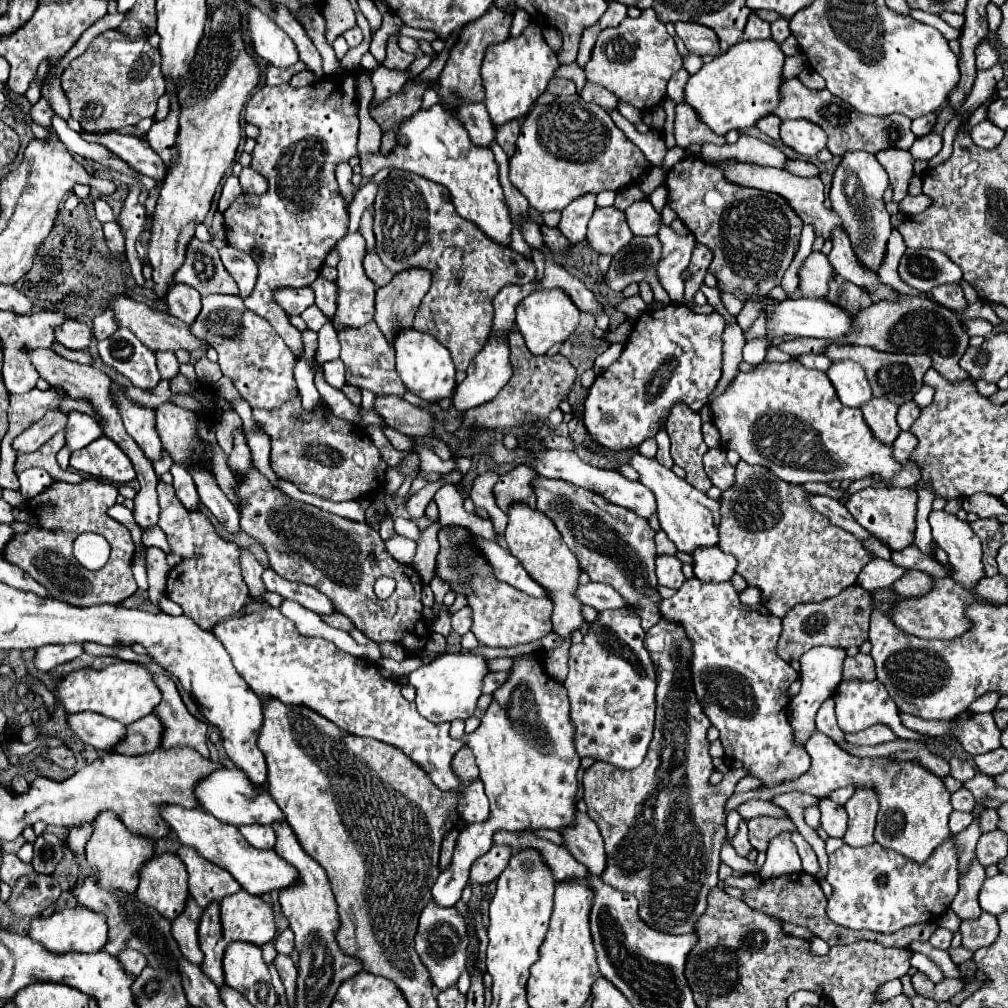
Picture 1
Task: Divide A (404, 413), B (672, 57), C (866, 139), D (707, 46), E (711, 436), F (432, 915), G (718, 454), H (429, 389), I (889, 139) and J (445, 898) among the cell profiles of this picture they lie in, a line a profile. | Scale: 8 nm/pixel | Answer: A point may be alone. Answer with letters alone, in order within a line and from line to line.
A
B
C I
D
E
F
G
H
J

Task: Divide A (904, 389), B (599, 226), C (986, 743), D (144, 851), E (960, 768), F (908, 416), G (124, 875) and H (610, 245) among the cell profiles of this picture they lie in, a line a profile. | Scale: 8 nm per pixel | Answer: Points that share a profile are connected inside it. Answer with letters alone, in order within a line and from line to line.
A
B H
C
D G
E
F

